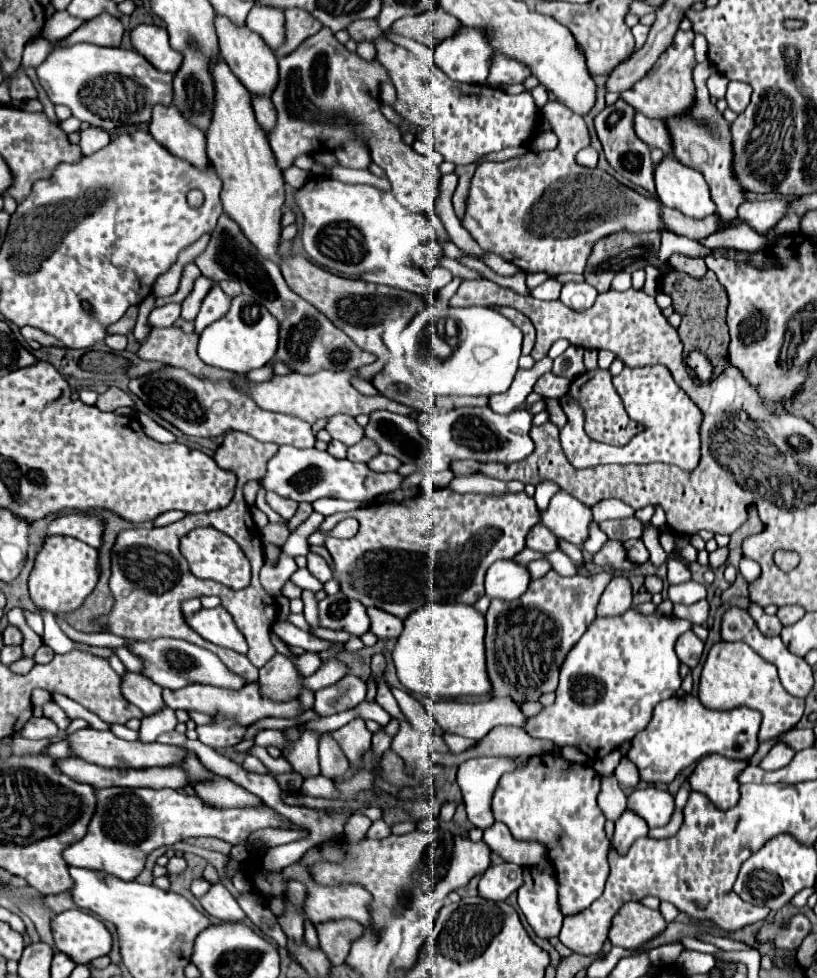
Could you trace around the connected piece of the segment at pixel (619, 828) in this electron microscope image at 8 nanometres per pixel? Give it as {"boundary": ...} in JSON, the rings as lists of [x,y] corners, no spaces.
{"boundary":[[[624,811],[622,817],[616,821],[616,831],[614,831],[614,837],[612,837],[612,845],[620,855],[624,855],[636,839],[646,837],[646,835],[648,835],[646,821],[640,819],[638,815],[634,815],[632,811]]]}

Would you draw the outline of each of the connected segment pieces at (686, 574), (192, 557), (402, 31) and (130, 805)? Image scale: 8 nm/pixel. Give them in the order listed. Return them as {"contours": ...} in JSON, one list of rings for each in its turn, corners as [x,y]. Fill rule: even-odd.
{"contours":[[[[670,557],[668,563],[668,581],[670,583],[684,583],[684,581],[690,581],[690,569],[676,557]]],[[[214,528],[192,530],[184,539],[188,543],[182,543],[182,555],[188,559],[190,571],[196,577],[218,581],[230,589],[244,589],[250,583],[250,563],[234,539]]],[[[434,5],[430,11],[420,15],[402,17],[392,25],[392,29],[398,35],[424,43],[430,49],[436,47],[446,37],[452,37],[452,33],[456,33],[458,27],[460,27],[460,21],[456,21],[456,17],[452,17],[450,13],[444,13],[440,5]],[[438,27],[440,27],[440,39],[438,39]]],[[[110,787],[98,789],[96,795],[98,807],[88,825],[88,833],[84,839],[64,851],[64,859],[70,867],[102,871],[112,877],[120,877],[122,881],[134,881],[142,873],[146,857],[154,849],[162,845],[174,845],[190,837],[218,837],[238,845],[246,843],[248,835],[262,827],[306,829],[278,815],[268,805],[252,809],[210,809],[198,797],[184,795],[174,789]]]]}

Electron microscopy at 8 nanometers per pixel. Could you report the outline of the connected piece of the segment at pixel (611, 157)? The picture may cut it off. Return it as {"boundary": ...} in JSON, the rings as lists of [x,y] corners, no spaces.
{"boundary":[[[618,99],[614,105],[602,109],[596,117],[594,117],[594,127],[596,127],[596,135],[602,143],[602,149],[604,149],[604,157],[606,161],[610,163],[610,167],[614,171],[618,171],[624,179],[632,181],[634,185],[640,185],[644,187],[646,191],[650,191],[652,197],[658,199],[656,191],[654,191],[654,165],[652,165],[652,159],[650,159],[650,147],[644,145],[644,141],[640,141],[634,133],[634,127],[632,127],[632,121],[634,121],[634,109]]]}

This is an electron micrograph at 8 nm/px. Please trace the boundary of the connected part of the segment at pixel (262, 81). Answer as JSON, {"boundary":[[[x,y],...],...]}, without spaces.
{"boundary":[[[218,13],[214,17],[214,27],[216,27],[216,35],[218,35],[220,53],[222,53],[224,61],[228,63],[228,67],[232,69],[232,73],[242,81],[242,85],[252,95],[270,95],[278,81],[278,59],[272,53],[272,49],[268,49],[268,45],[264,45],[264,39],[260,35],[252,33],[248,27],[234,25],[228,17],[218,15]]]}

